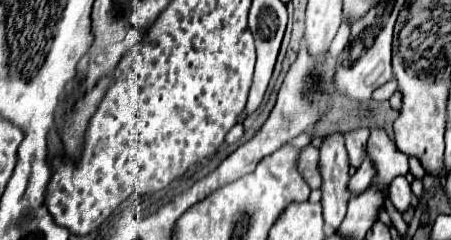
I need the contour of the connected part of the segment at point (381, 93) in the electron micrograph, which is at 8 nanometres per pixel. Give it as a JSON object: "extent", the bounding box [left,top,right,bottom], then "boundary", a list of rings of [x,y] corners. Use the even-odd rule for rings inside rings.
{"extent":[372,77,398,101],"boundary":[[[393,77],[391,81],[376,89],[372,94],[372,99],[376,101],[385,101],[394,94],[398,85],[396,79]]]}

